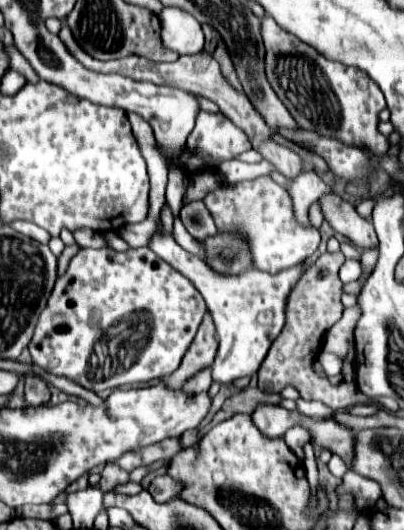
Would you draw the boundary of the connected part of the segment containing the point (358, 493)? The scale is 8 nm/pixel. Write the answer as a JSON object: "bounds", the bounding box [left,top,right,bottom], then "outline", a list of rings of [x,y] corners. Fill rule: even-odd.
{"bounds":[342,472,382,512],"outline":[[[346,472],[342,476],[342,490],[354,496],[354,502],[358,506],[360,512],[364,512],[366,508],[370,508],[370,504],[374,504],[376,500],[382,498],[382,488],[378,482],[374,480],[366,480],[362,476],[358,476],[356,472]]]}

